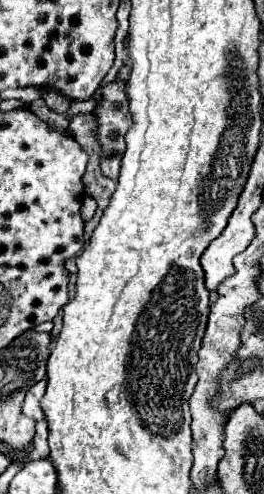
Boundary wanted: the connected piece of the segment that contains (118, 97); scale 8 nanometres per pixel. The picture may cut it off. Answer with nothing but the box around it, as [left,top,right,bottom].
[94,82,132,178]

